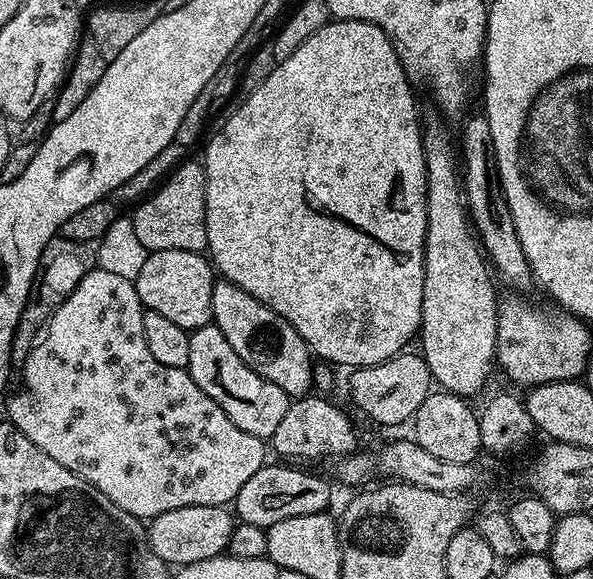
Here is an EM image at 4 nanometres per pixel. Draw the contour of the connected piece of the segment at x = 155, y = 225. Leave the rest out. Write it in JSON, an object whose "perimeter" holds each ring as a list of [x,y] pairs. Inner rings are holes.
{"perimeter":[[[184,160],[154,192],[143,197],[134,209],[131,222],[137,231],[137,239],[141,239],[148,251],[203,253],[206,250],[205,171],[198,160]]]}

